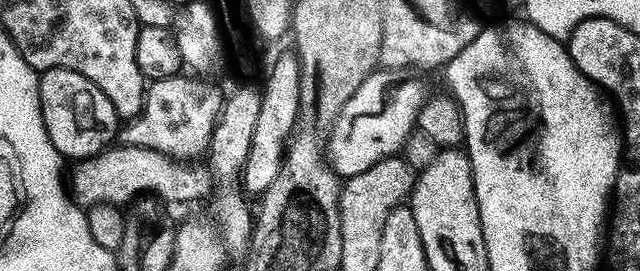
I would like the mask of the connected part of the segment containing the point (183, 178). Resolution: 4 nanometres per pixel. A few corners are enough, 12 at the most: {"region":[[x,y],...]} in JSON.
{"region":[[125,143],[73,167],[82,207],[209,198],[208,170]]}

